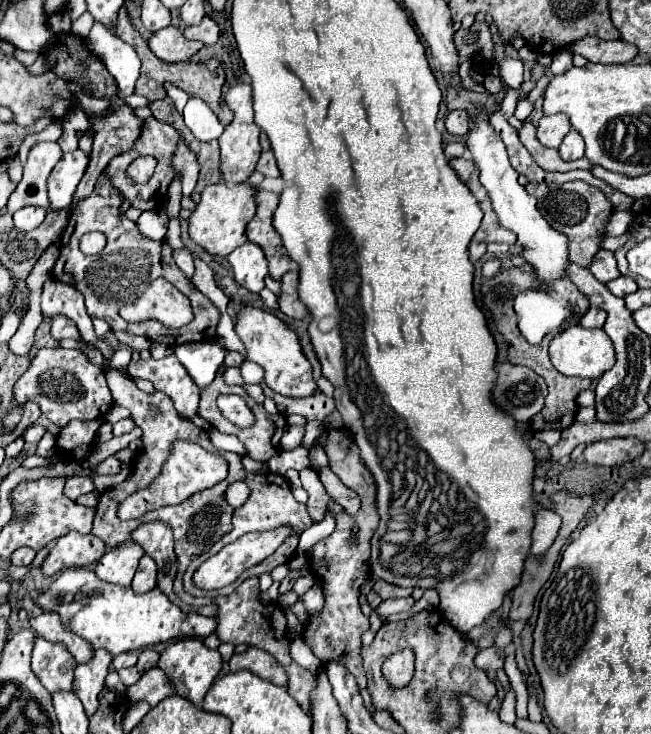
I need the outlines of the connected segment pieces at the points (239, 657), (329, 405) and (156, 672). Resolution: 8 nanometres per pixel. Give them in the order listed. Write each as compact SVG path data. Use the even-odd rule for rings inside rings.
M250 647L248 651L241 654L234 654L228 662L231 672L237 672L242 669L252 671L260 679L268 679L276 685L286 685L286 673L282 666L266 651Z
M262 383L262 389L264 389L264 393L266 393L268 397L272 397L272 399L276 401L278 409L280 409L282 413L286 413L286 415L290 415L290 413L300 413L300 415L304 415L304 417L308 417L308 419L322 421L322 419L326 419L326 417L336 409L334 399L332 399L332 397L326 397L320 389L316 389L312 395L302 397L302 399L292 399L292 397L278 395L278 393L274 393L272 389L268 389L266 383Z
M152 667L142 673L138 683L128 687L128 697L132 701L146 701L150 707L154 707L174 691L176 689L172 689L172 681L168 681L168 675L160 667Z

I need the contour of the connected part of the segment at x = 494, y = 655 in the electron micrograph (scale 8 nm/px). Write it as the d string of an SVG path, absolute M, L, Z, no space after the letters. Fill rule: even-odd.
M486 647L478 652L474 659L475 665L484 671L496 671L504 665L504 653L496 647Z

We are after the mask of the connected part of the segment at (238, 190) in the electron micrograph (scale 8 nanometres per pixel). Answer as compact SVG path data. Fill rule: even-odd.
M224 181L216 185L208 185L202 191L202 201L196 205L190 217L190 237L204 247L210 255L230 255L236 247L248 241L246 237L246 223L256 213L256 187L250 183L228 185Z

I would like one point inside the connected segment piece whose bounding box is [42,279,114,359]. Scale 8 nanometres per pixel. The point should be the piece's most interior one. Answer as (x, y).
(57, 299)

